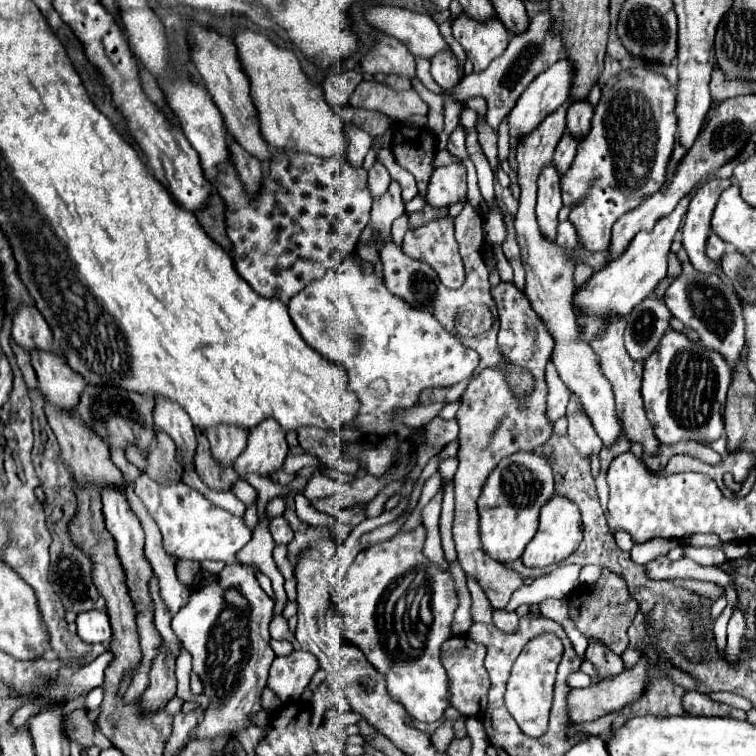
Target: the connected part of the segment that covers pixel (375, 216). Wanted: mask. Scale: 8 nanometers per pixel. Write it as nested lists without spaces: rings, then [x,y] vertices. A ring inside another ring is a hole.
[[[391,181],[387,193],[373,201],[371,219],[361,233],[361,243],[375,245],[377,249],[381,249],[385,241],[391,241],[391,223],[403,213],[405,205],[401,201],[401,187],[397,181]]]

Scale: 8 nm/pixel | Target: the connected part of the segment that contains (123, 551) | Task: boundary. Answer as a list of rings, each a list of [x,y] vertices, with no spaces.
[[[105,487],[101,489],[101,497],[103,497],[103,515],[105,515],[105,525],[107,525],[107,531],[115,537],[117,541],[117,549],[119,549],[119,559],[125,567],[125,573],[127,573],[127,587],[129,587],[129,593],[131,593],[131,599],[135,601],[135,605],[141,609],[141,613],[137,613],[137,627],[139,627],[139,635],[141,635],[141,649],[143,649],[143,661],[141,661],[141,669],[133,675],[133,681],[125,693],[125,699],[127,701],[135,701],[149,685],[149,665],[151,665],[151,659],[153,659],[153,653],[157,653],[157,647],[161,643],[161,635],[159,631],[155,629],[155,623],[153,623],[153,601],[149,597],[149,587],[147,587],[147,581],[151,577],[151,565],[149,561],[145,559],[143,555],[143,543],[145,543],[145,535],[143,535],[143,527],[137,519],[137,515],[131,511],[129,507],[129,501],[125,497],[125,493],[121,493],[121,489],[117,487]]]

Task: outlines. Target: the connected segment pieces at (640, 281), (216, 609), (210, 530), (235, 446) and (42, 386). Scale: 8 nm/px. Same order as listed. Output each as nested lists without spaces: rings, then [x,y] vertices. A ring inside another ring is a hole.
[[[689,195],[683,197],[669,215],[661,217],[651,231],[641,229],[635,235],[635,239],[631,241],[629,249],[621,257],[617,257],[615,261],[611,261],[609,265],[605,265],[597,273],[593,273],[587,287],[579,289],[579,293],[575,295],[575,301],[577,301],[577,305],[585,317],[585,327],[579,327],[581,339],[591,341],[591,337],[597,337],[597,333],[605,329],[609,315],[627,317],[627,313],[637,303],[641,303],[657,287],[657,283],[667,275],[669,247],[673,243],[673,237],[675,237],[679,225],[681,225],[681,219],[687,211],[687,205],[689,205]]]
[[[225,565],[225,569],[205,587],[195,587],[191,591],[189,601],[179,613],[173,617],[173,631],[181,639],[183,647],[193,655],[193,671],[201,677],[205,685],[205,695],[209,697],[211,705],[205,711],[201,723],[197,725],[197,737],[217,737],[217,735],[235,735],[239,729],[249,727],[249,719],[253,713],[261,711],[261,691],[267,683],[269,667],[275,659],[273,649],[269,647],[269,621],[273,617],[275,603],[267,597],[267,593],[259,587],[257,575],[259,569],[253,565]],[[241,595],[245,601],[235,603],[233,597]]]
[[[141,473],[135,479],[135,493],[141,497],[151,517],[159,525],[163,535],[163,549],[179,559],[213,559],[223,563],[237,563],[235,553],[251,539],[251,529],[245,525],[243,517],[235,517],[233,513],[219,509],[185,483],[163,485],[153,481],[147,473]]]
[[[213,425],[207,431],[209,443],[211,443],[211,453],[217,457],[217,461],[225,465],[233,465],[233,461],[239,457],[239,453],[247,445],[247,431],[237,425]]]
[[[33,349],[31,353],[31,363],[33,363],[33,369],[37,373],[37,379],[39,379],[39,391],[43,393],[43,397],[47,401],[51,401],[53,405],[61,407],[61,409],[75,409],[77,407],[77,401],[81,397],[81,389],[85,389],[85,379],[75,373],[65,355],[63,353],[51,353],[51,351],[43,351],[43,349]]]

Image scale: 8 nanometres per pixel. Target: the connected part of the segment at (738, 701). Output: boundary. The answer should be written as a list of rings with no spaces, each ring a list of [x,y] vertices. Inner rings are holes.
[[[712,691],[707,693],[707,695],[719,703],[726,703],[727,705],[731,705],[731,707],[739,707],[739,709],[745,709],[745,711],[749,711],[749,709],[751,709],[749,701],[745,701],[743,697],[737,697],[737,694],[729,693],[729,691]]]

